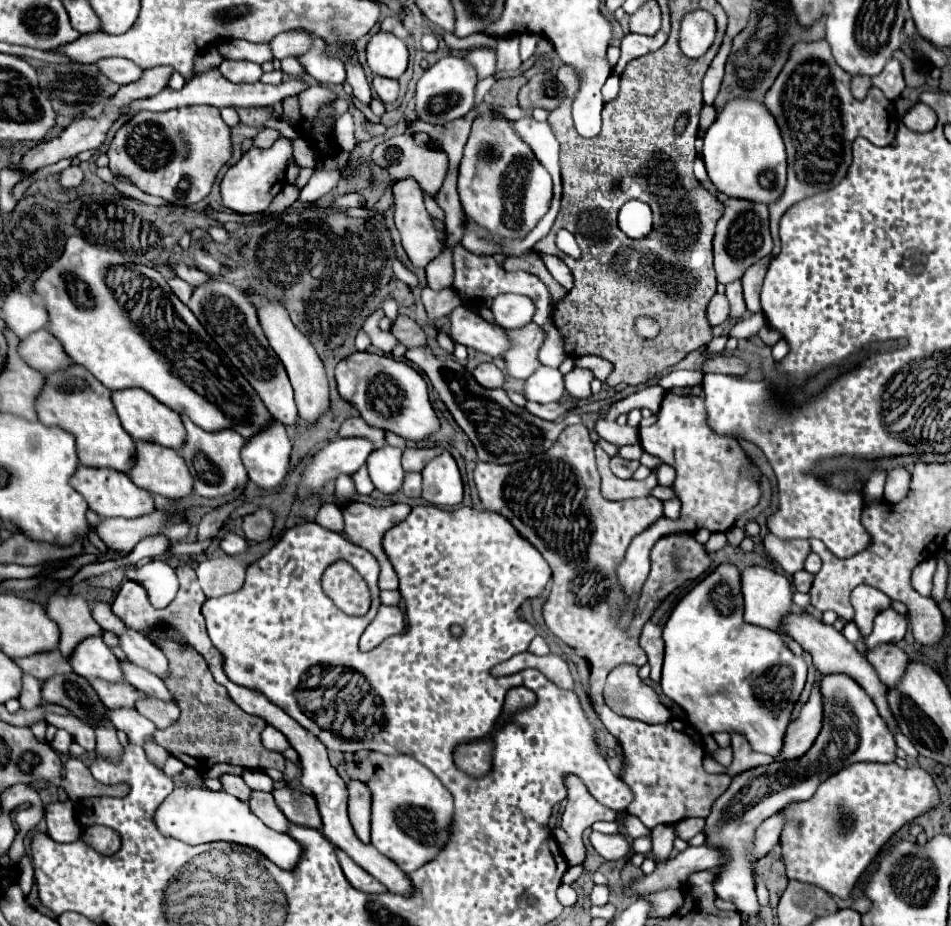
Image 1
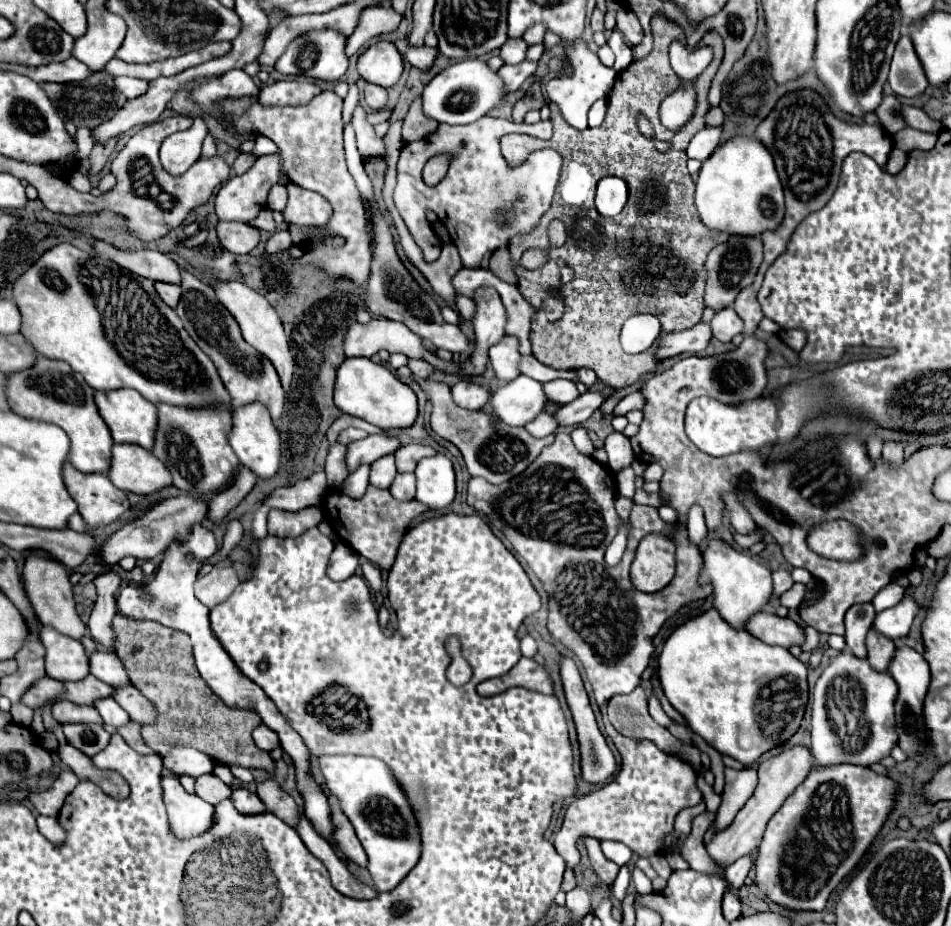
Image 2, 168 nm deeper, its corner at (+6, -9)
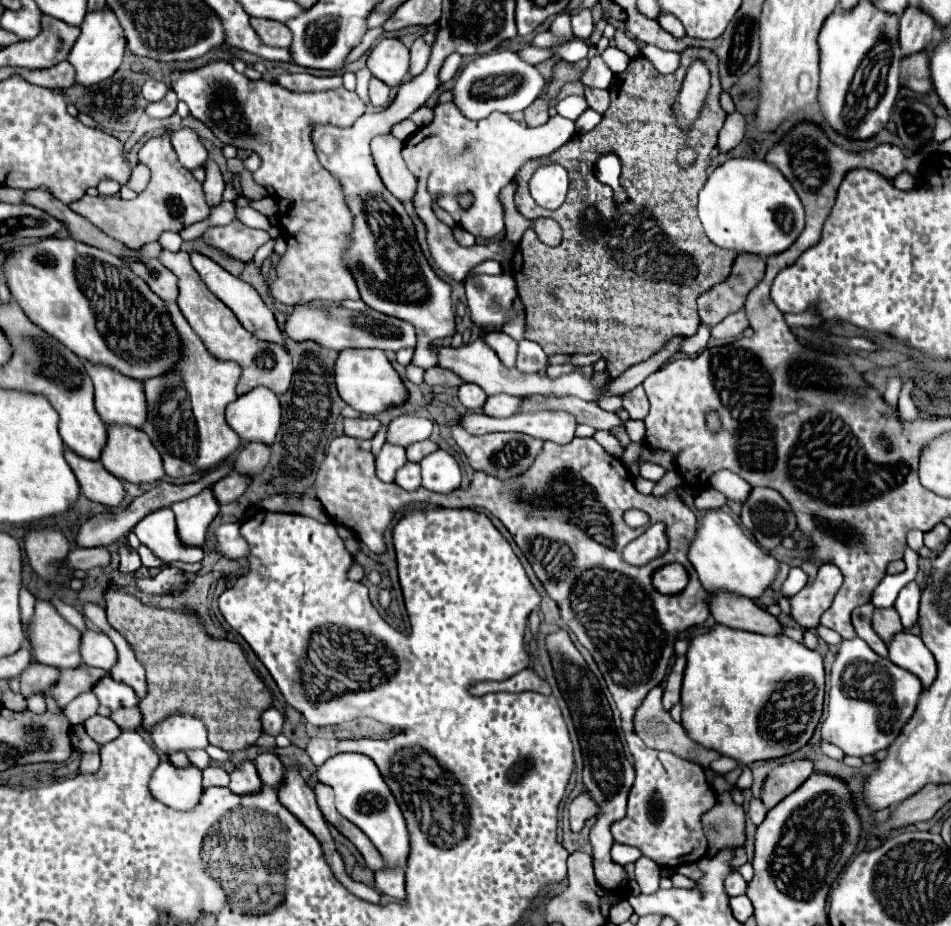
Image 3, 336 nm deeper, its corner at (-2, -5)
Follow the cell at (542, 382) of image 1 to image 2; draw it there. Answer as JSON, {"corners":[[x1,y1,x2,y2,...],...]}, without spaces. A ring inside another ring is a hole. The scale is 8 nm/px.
{"corners":[[526,375,506,383,490,399,492,413,512,427,524,427,546,407,546,403,548,397,542,389,542,383]]}

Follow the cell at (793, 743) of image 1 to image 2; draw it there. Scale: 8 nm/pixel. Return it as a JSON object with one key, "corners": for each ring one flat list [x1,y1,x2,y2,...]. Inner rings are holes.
{"corners":[[804,747,784,749,780,755,774,755,774,757,766,759,764,763,760,763,758,785,756,785,754,795,740,809,734,823,724,833,718,833,708,843,708,853,710,853,712,861,728,865,728,863,734,863,738,857,748,855,750,851,756,851,756,845,760,845,760,837,764,833,764,825,770,821,770,817,776,813,776,809,780,809,780,805,796,789,796,785,800,785,800,781,804,781,810,767,812,767,812,755]]}

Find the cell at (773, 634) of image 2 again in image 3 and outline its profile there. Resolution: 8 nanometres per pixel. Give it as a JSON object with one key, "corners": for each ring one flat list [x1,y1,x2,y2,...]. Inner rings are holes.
{"corners":[[716,593,710,601,710,613,718,623,732,629,762,635,780,635,784,629,784,625,766,609,758,607,748,597,738,597,734,593]]}

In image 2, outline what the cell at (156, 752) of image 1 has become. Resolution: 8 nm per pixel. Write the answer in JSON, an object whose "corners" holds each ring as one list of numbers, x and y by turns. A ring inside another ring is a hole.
{"corners":[[130,721,128,725,118,727,116,731,124,737,124,741,126,741,134,751,138,751,138,753,142,753,142,755,150,755,150,753,152,753,152,749,142,741,142,737,140,737,140,725,138,725,136,721]]}

